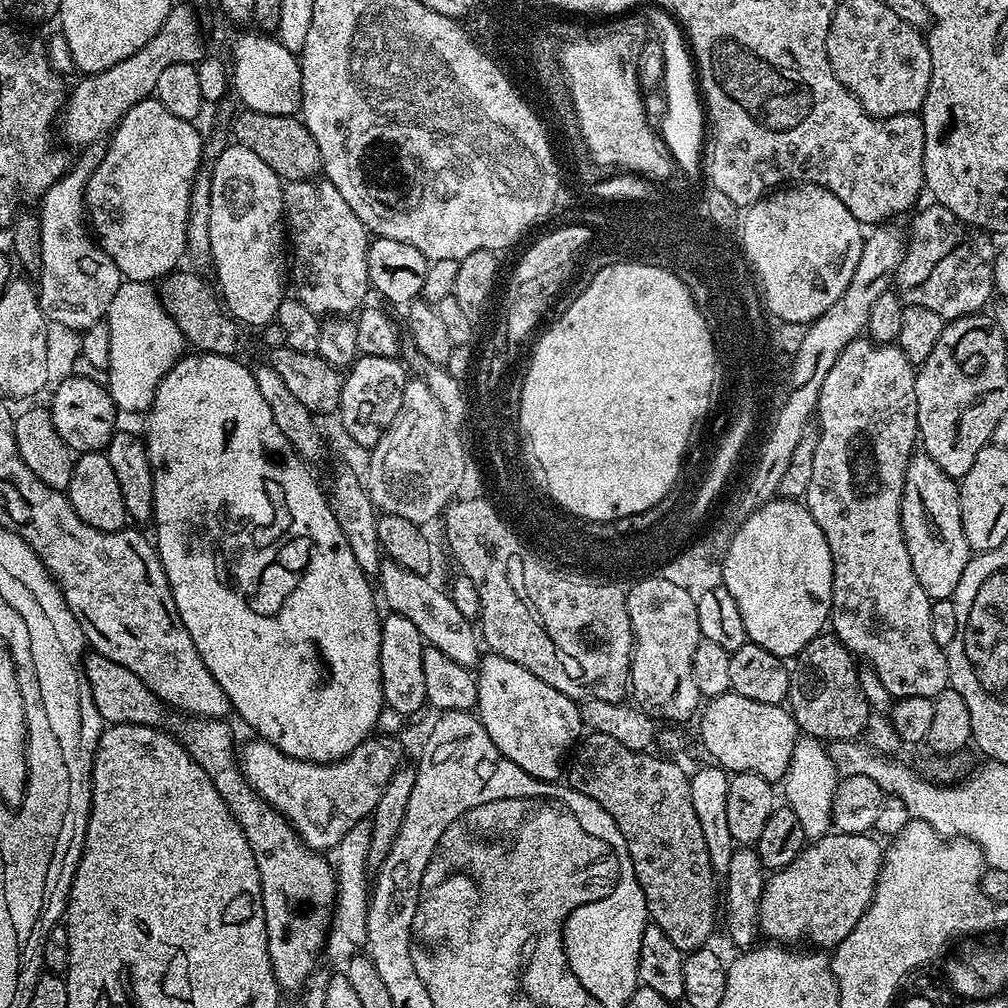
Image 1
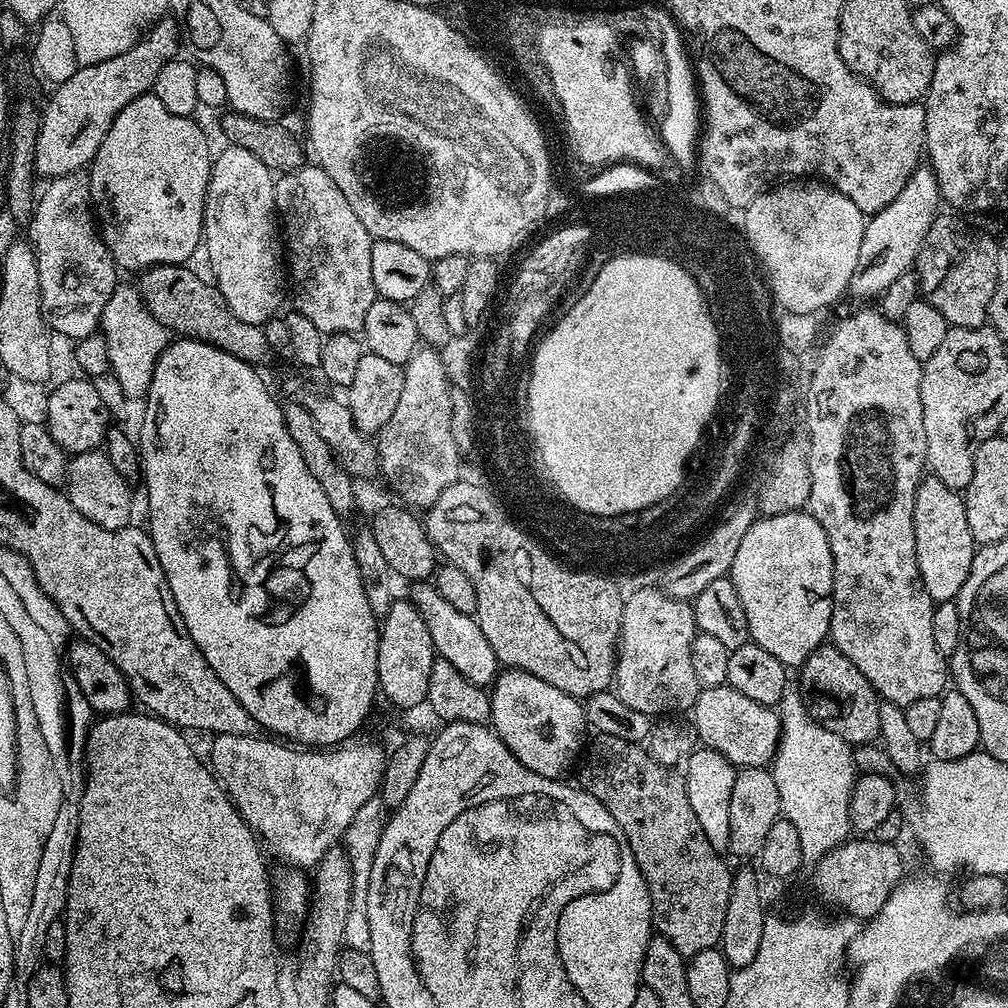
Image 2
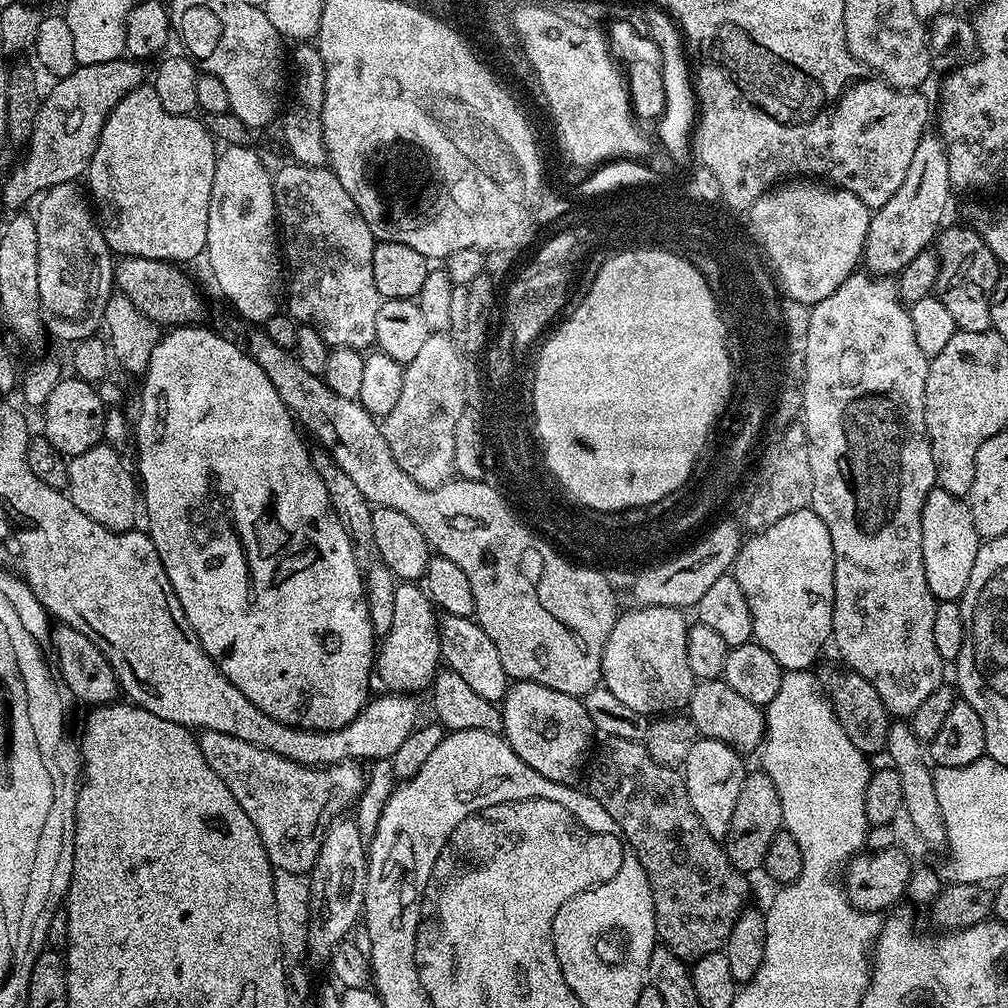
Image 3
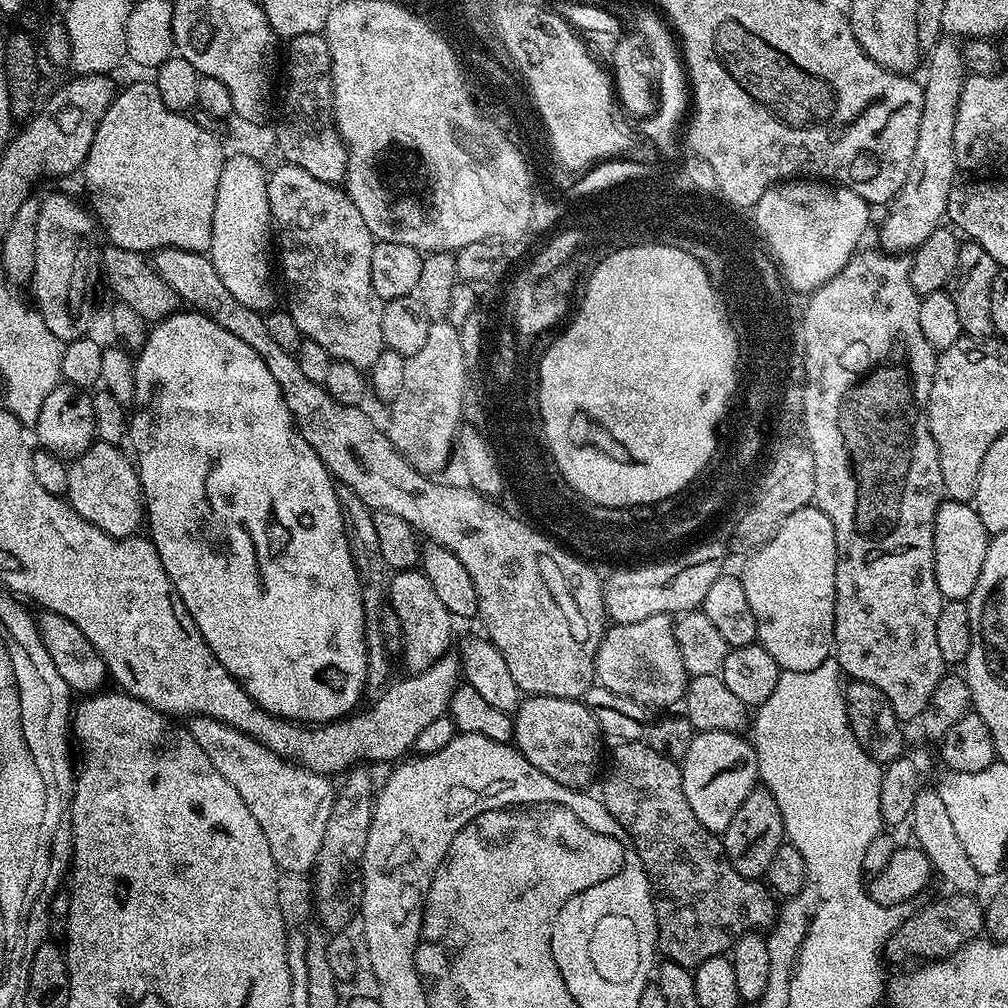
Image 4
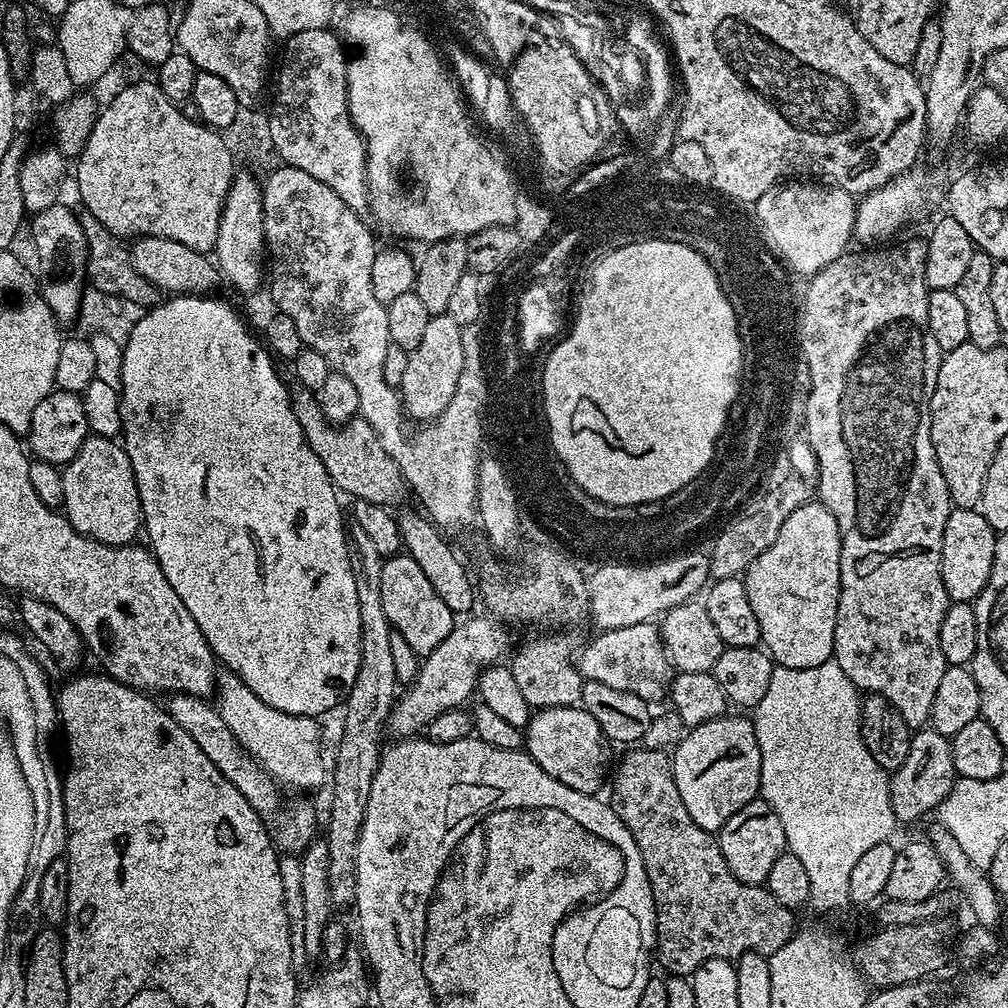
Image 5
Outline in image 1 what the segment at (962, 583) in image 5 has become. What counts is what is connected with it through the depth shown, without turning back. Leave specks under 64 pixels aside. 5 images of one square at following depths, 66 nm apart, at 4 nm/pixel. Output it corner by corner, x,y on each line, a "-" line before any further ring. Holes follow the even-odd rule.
916,454
908,464
900,525
908,544
914,574
922,590
926,590
931,600
955,597
958,578
962,578
962,570
966,570
970,559
970,549
962,530
959,483
948,476
942,466
934,462
934,458

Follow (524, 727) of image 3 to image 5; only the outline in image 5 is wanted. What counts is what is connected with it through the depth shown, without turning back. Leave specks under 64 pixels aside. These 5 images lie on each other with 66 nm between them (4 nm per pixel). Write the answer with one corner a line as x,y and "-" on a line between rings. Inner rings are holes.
582,706
571,708
541,708
533,711
528,717
528,727
522,736
526,751
550,778
558,778
558,782
566,782
570,790
599,793
599,788
606,784
604,767
608,764
608,756
604,753
606,737
604,731
590,718
590,714

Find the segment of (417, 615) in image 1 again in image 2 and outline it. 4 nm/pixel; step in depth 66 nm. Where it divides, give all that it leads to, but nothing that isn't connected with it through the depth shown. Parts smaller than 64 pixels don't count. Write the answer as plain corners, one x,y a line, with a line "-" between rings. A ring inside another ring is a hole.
416,582
411,585
410,599
412,604
422,614
422,622
426,622
426,630
430,630
430,638
436,647
436,655
441,660
450,662
454,670
460,671
464,677
470,678
470,682
481,686
488,686
495,681
502,665
496,659
494,650
490,650
490,642
486,642
486,634
478,626
475,616
462,614
438,594
435,583

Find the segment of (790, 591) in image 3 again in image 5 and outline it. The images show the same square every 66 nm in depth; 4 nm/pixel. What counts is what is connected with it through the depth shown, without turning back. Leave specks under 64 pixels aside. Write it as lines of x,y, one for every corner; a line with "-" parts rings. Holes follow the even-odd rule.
825,504
798,506
782,522
774,546
754,558
742,579
758,618
760,644
779,667
806,670
832,659
840,597
840,531

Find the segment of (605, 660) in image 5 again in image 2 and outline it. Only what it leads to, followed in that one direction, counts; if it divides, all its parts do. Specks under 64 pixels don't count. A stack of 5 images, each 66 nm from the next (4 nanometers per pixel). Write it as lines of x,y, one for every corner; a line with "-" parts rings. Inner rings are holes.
663,587
640,588
632,593
629,591
624,602
620,643
616,645
616,696
622,698
626,706
642,710
642,714
653,718
687,713
696,705
702,687
694,674
694,665
690,662
690,650
697,631
694,610
689,601
674,598

